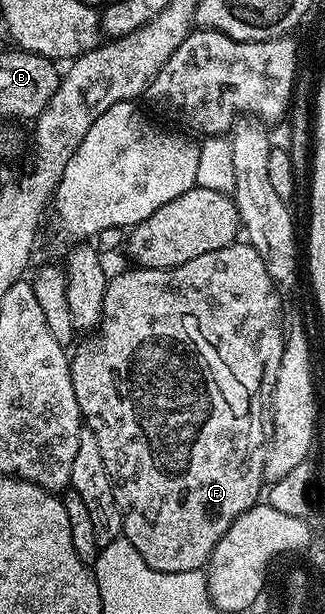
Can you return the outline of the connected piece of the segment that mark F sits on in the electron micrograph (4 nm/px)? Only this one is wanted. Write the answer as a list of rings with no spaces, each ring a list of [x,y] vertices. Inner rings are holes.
[[[247,243],[218,247],[218,251],[198,255],[198,259],[190,259],[190,263],[182,263],[173,269],[128,268],[132,269],[118,274],[117,277],[112,275],[108,278],[104,295],[104,316],[95,334],[96,342],[93,345],[84,345],[76,354],[71,354],[70,379],[74,383],[74,399],[78,399],[83,424],[94,435],[94,439],[98,439],[98,451],[102,451],[102,463],[106,463],[114,499],[122,515],[122,535],[154,571],[200,571],[207,566],[218,539],[226,535],[230,523],[234,523],[238,515],[242,515],[261,500],[260,485],[265,484],[266,426],[270,421],[272,392],[278,379],[278,367],[282,363],[284,346],[286,317],[283,312],[280,314],[281,294],[278,286],[270,279],[270,271],[266,271],[266,263],[262,263],[262,255],[258,255],[253,245]]]

